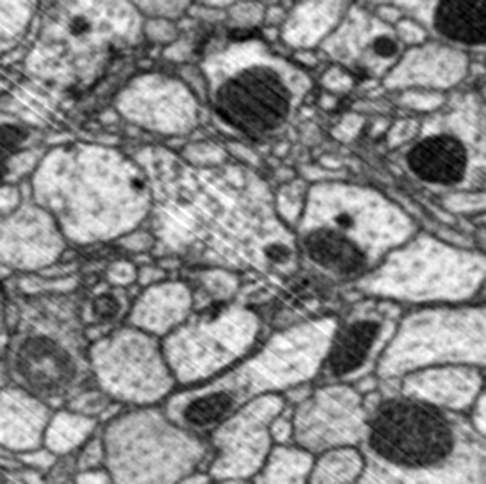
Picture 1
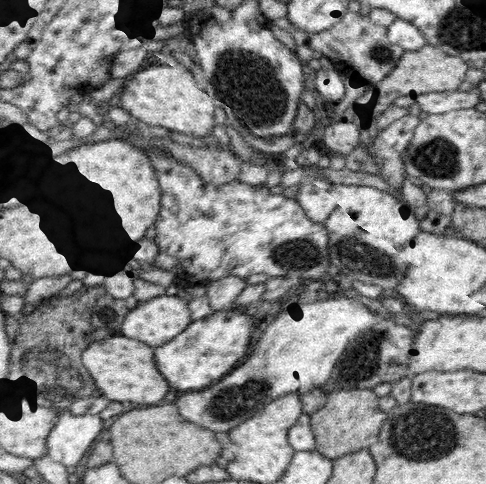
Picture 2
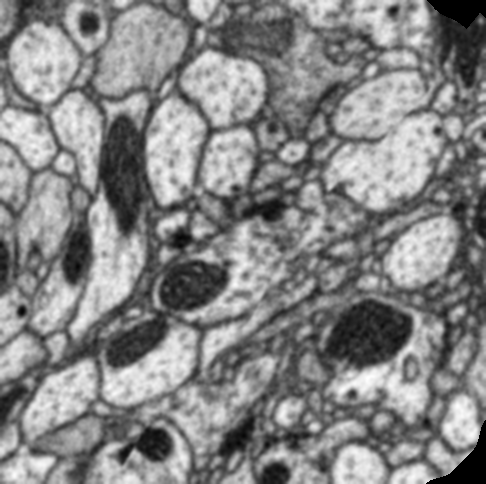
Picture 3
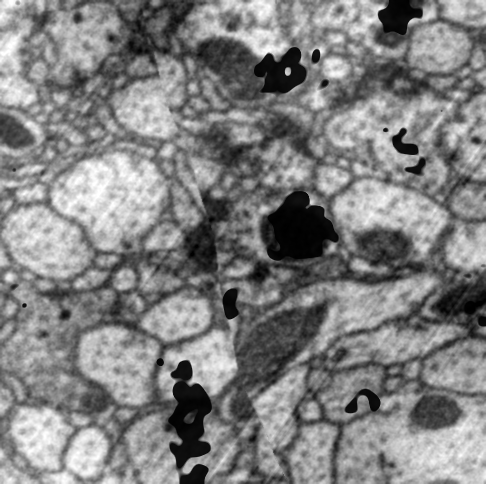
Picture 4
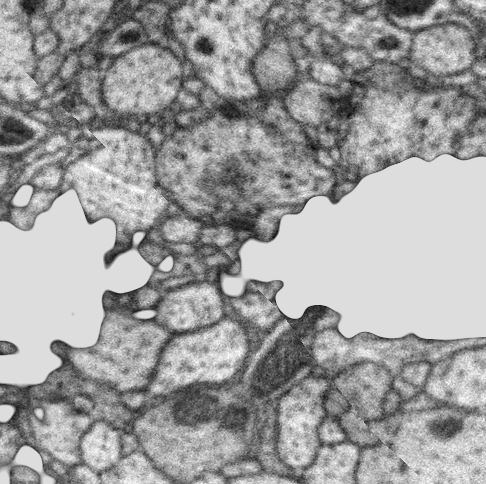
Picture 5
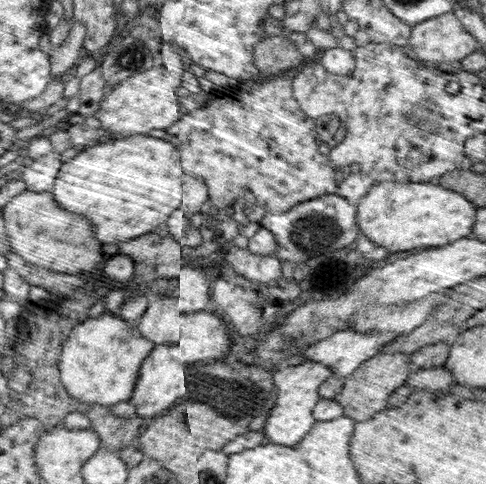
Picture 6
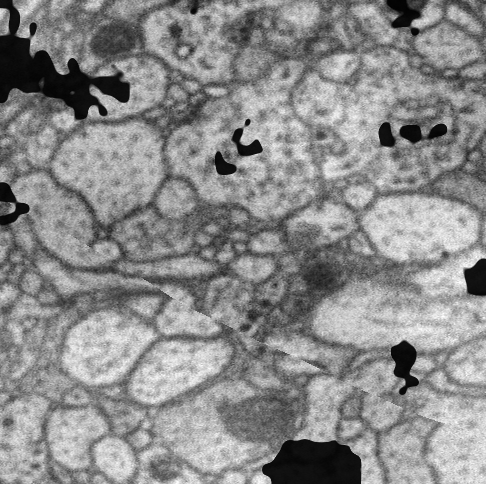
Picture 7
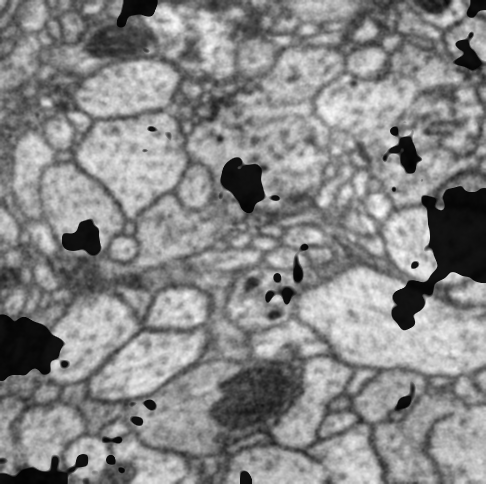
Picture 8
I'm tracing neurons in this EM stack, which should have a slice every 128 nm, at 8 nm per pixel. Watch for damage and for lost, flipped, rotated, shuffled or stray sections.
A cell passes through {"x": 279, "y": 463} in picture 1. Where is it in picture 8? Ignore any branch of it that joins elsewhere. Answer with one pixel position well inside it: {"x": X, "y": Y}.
{"x": 357, "y": 471}

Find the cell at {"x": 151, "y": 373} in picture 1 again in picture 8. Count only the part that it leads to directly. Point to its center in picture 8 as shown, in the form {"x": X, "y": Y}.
{"x": 79, "y": 346}

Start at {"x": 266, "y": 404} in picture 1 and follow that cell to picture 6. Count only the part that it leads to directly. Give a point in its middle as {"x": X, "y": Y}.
{"x": 298, "y": 386}

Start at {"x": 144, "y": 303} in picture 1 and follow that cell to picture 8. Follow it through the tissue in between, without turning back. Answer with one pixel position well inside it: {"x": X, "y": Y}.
{"x": 179, "y": 307}

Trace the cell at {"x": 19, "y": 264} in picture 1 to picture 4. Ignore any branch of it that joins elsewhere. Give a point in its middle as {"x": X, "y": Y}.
{"x": 39, "y": 239}

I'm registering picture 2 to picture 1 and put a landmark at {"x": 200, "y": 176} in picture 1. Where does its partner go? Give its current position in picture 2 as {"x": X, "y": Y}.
{"x": 214, "y": 189}

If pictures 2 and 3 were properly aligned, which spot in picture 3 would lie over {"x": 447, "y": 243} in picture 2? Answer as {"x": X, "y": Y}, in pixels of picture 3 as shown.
{"x": 82, "y": 402}

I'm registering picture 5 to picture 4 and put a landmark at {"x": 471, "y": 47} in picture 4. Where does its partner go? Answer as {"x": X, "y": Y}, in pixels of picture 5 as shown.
{"x": 472, "y": 51}

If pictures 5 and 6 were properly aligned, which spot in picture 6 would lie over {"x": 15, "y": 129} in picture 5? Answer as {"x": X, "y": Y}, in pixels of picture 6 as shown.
{"x": 2, "y": 135}

